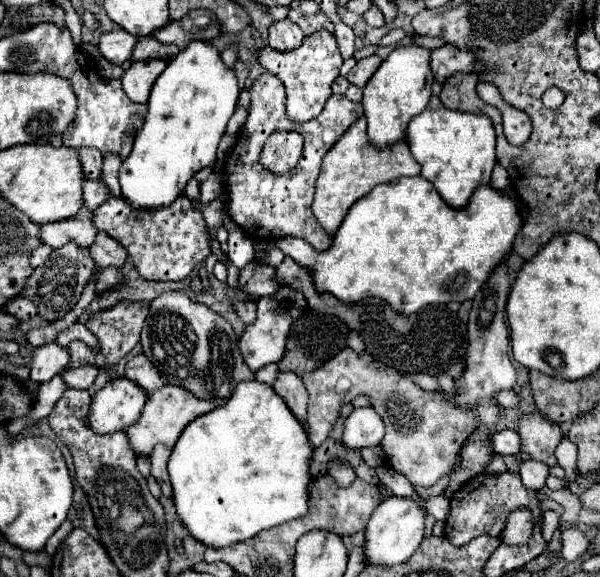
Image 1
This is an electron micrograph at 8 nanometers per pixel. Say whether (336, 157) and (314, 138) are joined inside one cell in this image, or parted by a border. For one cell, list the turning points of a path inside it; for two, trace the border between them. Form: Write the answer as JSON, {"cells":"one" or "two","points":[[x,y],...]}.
{"cells":"two","points":[[312,206],[316,181],[319,177],[320,167],[325,154],[345,134],[349,126],[364,115]]}

